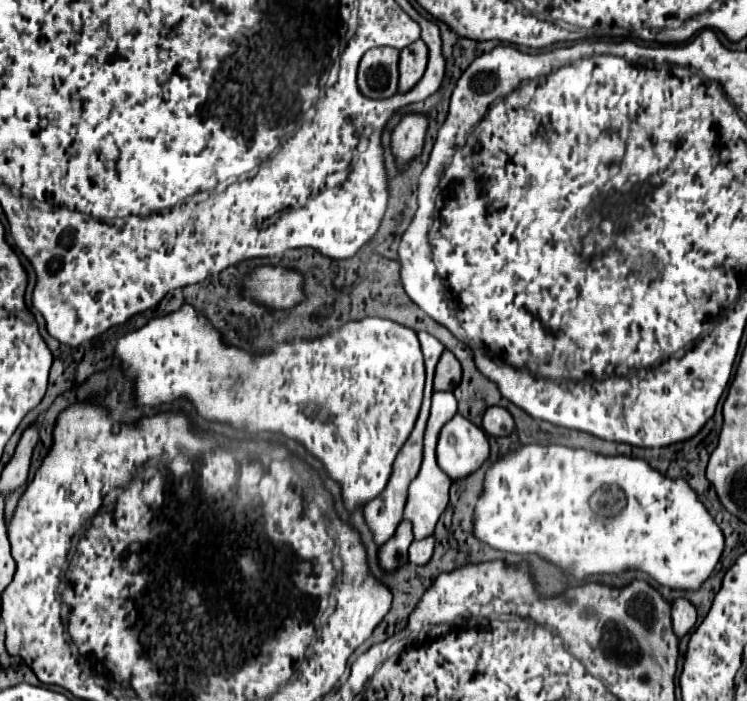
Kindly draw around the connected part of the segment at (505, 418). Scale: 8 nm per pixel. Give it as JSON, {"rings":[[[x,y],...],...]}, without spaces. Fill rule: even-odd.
{"rings":[[[489,407],[483,415],[483,421],[481,421],[481,427],[487,435],[493,435],[493,437],[503,437],[503,435],[509,435],[515,427],[513,423],[513,417],[507,409],[503,407]]]}

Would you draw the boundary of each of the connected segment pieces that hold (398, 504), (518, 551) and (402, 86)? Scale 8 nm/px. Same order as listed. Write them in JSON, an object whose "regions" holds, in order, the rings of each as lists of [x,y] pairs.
{"regions":[[[[403,463],[395,467],[397,469],[393,469],[393,475],[383,495],[369,501],[363,509],[365,523],[373,535],[375,545],[383,545],[385,541],[393,537],[397,525],[401,523],[401,515],[403,515],[403,507],[407,499],[407,487],[419,471],[417,469],[419,463],[407,463],[407,465]]],[[[537,443],[521,445],[513,451],[509,451],[505,457],[497,459],[487,469],[485,479],[483,479],[483,493],[479,495],[477,507],[473,511],[473,535],[481,543],[487,543],[489,547],[493,547],[497,551],[505,551],[505,553],[513,553],[513,555],[537,555],[537,557],[553,563],[569,581],[583,581],[585,577],[591,577],[591,575],[621,575],[627,571],[643,571],[651,579],[655,579],[659,585],[669,587],[669,589],[679,589],[679,591],[697,591],[711,577],[715,565],[719,563],[723,547],[725,547],[725,535],[723,535],[721,527],[715,523],[713,515],[701,503],[697,491],[693,487],[689,487],[689,483],[685,479],[671,479],[671,477],[659,473],[657,469],[653,469],[643,459],[633,459],[633,457],[625,457],[625,455],[607,457],[601,453],[585,451],[585,449],[571,449],[565,445],[537,445]]],[[[421,39],[417,43],[413,43],[411,47],[405,47],[401,51],[401,59],[399,59],[399,93],[407,93],[419,83],[419,79],[423,77],[425,65],[427,65],[427,47]]]]}

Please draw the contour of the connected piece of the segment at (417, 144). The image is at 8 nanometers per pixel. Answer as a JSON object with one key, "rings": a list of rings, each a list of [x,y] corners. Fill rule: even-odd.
{"rings":[[[405,115],[391,135],[391,145],[397,161],[401,165],[409,163],[421,153],[425,141],[427,117],[425,115]]]}

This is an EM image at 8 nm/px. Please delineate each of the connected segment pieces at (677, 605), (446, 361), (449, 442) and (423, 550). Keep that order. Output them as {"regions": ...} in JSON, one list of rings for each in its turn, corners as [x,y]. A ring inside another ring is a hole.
{"regions":[[[[677,599],[673,603],[673,611],[671,611],[671,619],[673,619],[673,631],[675,635],[681,639],[683,635],[687,635],[695,621],[697,621],[697,613],[695,607],[687,601],[687,599]]],[[[443,351],[441,363],[437,363],[435,369],[435,391],[453,391],[457,387],[457,381],[461,381],[461,363],[455,359],[451,351]]],[[[459,413],[445,423],[437,443],[437,463],[451,477],[461,479],[477,471],[489,457],[487,435]]],[[[425,537],[421,541],[413,541],[409,547],[409,561],[413,565],[425,565],[433,555],[433,537]]]]}

